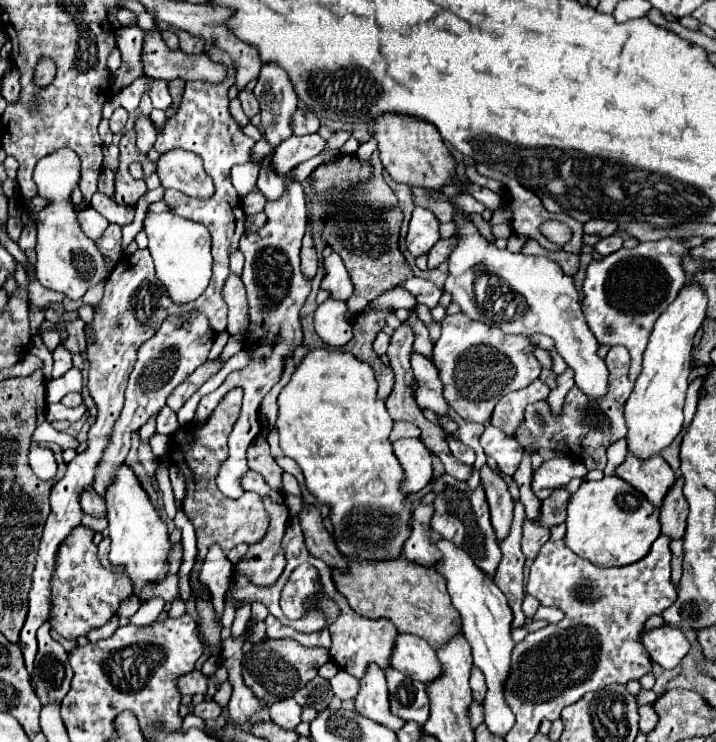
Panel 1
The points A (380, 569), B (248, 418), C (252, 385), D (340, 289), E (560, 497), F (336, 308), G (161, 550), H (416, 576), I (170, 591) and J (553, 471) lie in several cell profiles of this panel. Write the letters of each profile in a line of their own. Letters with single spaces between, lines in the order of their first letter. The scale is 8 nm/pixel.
A H
B C
D
E
F
G
I
J

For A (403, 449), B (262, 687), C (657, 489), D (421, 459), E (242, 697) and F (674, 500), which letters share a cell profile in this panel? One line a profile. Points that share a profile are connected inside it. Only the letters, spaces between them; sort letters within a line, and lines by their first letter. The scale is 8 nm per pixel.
A D
B
C
E
F

